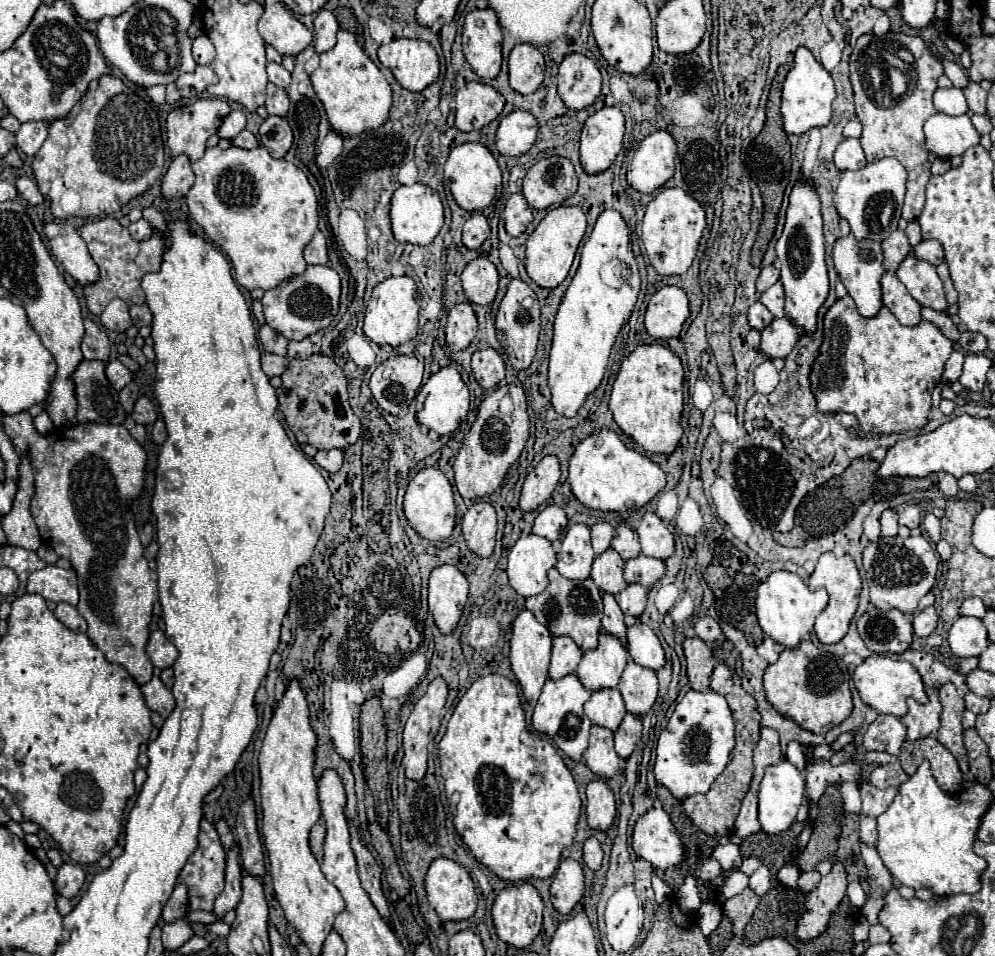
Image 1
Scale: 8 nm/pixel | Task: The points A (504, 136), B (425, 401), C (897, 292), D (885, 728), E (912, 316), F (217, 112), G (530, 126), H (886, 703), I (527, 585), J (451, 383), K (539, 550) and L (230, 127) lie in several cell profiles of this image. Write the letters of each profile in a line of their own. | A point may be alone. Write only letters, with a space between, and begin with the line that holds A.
A G
B J
C E
D
F
H
I K
L

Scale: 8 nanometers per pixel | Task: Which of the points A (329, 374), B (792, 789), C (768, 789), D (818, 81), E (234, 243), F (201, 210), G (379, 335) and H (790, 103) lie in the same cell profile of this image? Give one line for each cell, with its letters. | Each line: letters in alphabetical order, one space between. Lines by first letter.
A
B C
D H
E F
G

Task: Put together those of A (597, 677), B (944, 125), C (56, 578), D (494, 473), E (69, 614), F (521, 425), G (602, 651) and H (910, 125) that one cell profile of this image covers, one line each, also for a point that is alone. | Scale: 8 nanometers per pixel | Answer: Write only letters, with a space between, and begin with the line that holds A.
A G
B
C
D F
E
H

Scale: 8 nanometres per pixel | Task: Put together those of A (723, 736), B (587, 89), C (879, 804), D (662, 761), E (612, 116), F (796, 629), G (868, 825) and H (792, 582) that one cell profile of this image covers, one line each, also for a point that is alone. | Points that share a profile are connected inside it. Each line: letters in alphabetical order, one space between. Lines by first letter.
A D
B
C
E
F H
G

